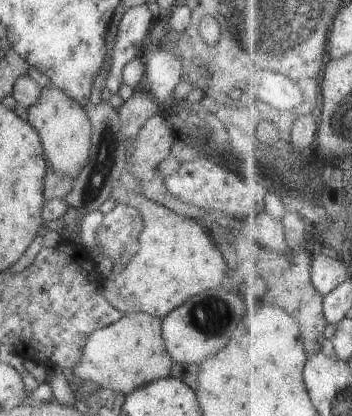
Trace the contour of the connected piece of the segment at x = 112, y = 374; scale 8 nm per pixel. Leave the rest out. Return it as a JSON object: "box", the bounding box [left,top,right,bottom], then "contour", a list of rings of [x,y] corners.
{"box":[71,312,173,395],"contour":[[[145,312],[123,314],[108,326],[95,330],[85,340],[79,363],[71,370],[74,376],[82,380],[98,383],[100,388],[109,388],[123,395],[141,384],[169,377],[173,360],[166,352],[161,335],[161,319]]]}

